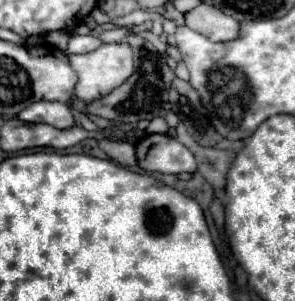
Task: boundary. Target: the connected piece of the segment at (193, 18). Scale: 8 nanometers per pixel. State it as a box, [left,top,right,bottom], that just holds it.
[185,4,239,42]

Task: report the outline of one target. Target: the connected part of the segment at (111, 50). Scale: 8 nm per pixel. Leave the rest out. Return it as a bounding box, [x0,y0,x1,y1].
[71,44,133,102]

